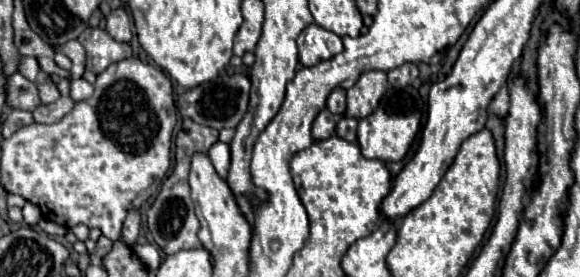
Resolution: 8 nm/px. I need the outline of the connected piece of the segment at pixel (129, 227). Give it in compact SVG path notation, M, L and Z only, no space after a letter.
M130 211L126 221L124 221L124 229L122 229L122 237L128 245L136 243L136 237L138 237L138 231L140 231L140 211Z

